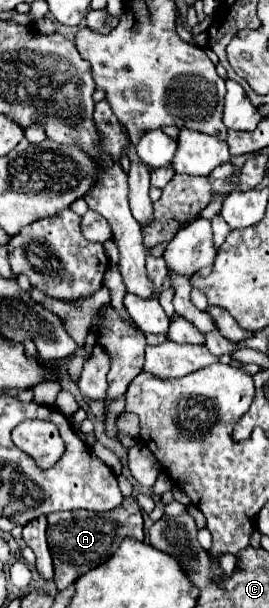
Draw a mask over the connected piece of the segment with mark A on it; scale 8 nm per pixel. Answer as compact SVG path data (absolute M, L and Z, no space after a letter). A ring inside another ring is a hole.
M126 497L126 505L120 505L106 513L94 513L94 511L60 511L48 515L48 547L54 559L54 583L58 589L66 589L70 583L74 583L82 573L88 573L90 569L102 565L112 557L112 553L118 549L122 539L136 537L144 539L144 521L142 511L134 497Z

